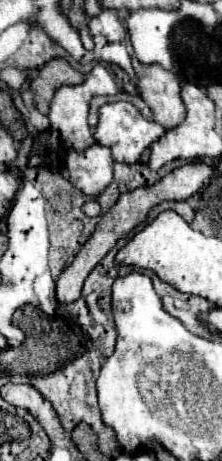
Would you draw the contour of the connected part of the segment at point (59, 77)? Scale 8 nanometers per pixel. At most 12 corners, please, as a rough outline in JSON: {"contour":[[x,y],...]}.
{"contour":[[64,58],[50,60],[30,84],[46,116],[60,86],[84,82]]}

